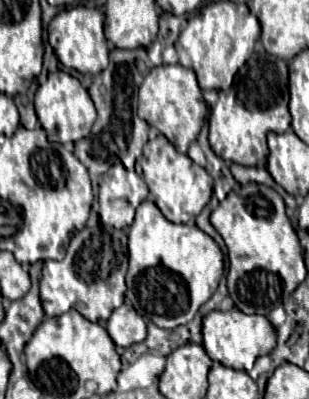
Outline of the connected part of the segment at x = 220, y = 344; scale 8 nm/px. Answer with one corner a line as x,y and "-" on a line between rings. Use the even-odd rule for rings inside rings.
239,308
227,312
213,310
203,318
203,348
211,360
221,362
223,366
249,372
257,356
269,354
275,348
275,328
265,316
243,314

